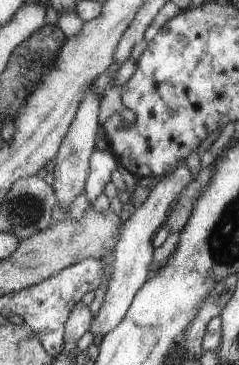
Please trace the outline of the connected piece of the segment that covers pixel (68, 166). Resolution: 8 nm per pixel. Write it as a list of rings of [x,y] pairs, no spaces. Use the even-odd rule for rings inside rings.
[[[92,86],[89,87],[81,103],[79,103],[74,118],[62,137],[51,162],[50,171],[53,174],[53,180],[50,186],[54,189],[55,203],[59,203],[63,211],[65,211],[66,217],[68,209],[83,194],[86,177],[88,176],[88,161],[91,152],[94,150],[93,143],[98,135],[97,128],[100,128],[99,123],[97,123],[99,102],[100,95],[92,89]]]

